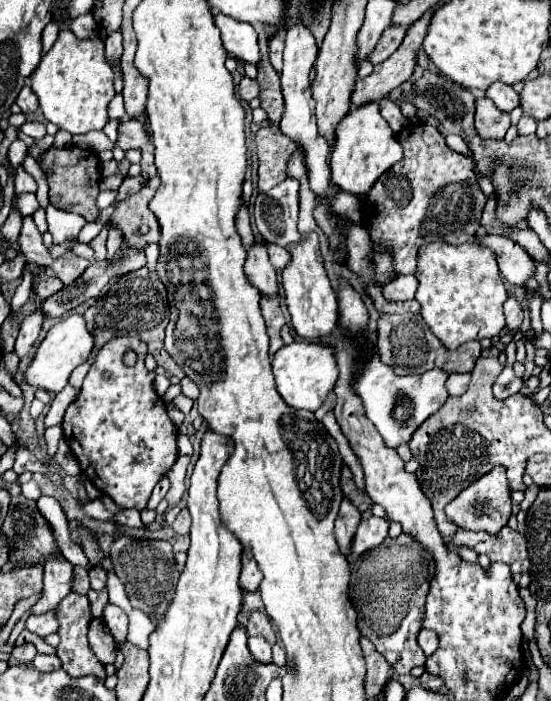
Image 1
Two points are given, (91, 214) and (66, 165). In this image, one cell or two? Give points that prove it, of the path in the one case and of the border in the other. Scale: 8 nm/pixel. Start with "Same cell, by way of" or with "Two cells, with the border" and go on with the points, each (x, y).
Same cell, by way of (80, 189)

